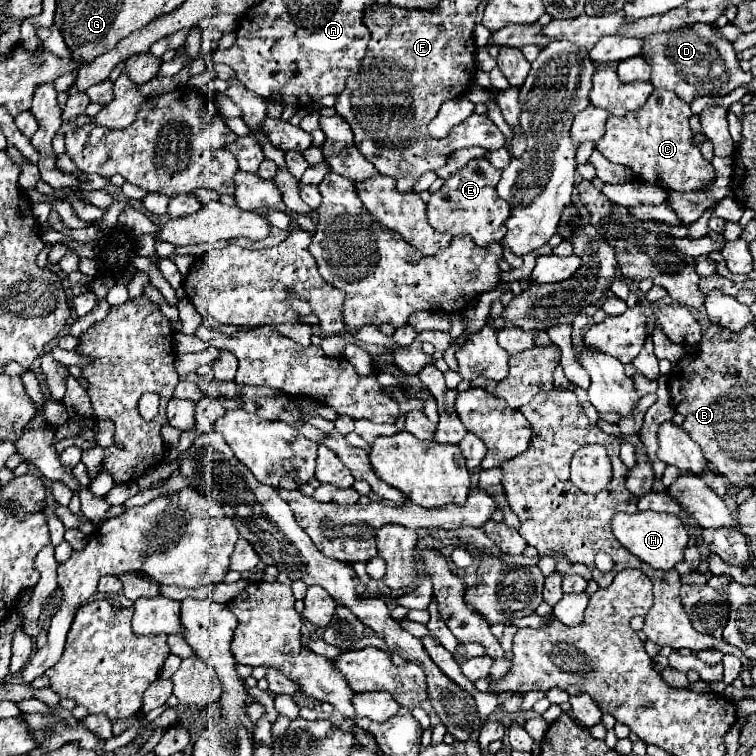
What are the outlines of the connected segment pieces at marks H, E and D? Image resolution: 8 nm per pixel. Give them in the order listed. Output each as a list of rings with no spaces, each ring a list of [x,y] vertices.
[[[618,512],[612,522],[614,536],[618,542],[638,556],[642,562],[650,564],[656,570],[672,570],[678,562],[684,562],[684,550],[688,546],[688,528],[676,514],[664,512],[638,512],[626,514]]]
[[[484,158],[472,160],[464,168],[454,172],[448,180],[444,180],[442,188],[434,192],[428,200],[430,226],[438,232],[448,232],[452,236],[468,234],[478,246],[500,242],[506,236],[504,222],[510,216],[510,206],[496,194],[500,174],[502,172]]]
[[[694,24],[676,32],[646,36],[642,56],[652,66],[650,82],[654,88],[672,90],[688,104],[698,96],[726,96],[738,86],[750,84],[754,78],[750,72],[740,68],[732,44],[716,36],[708,24]]]

